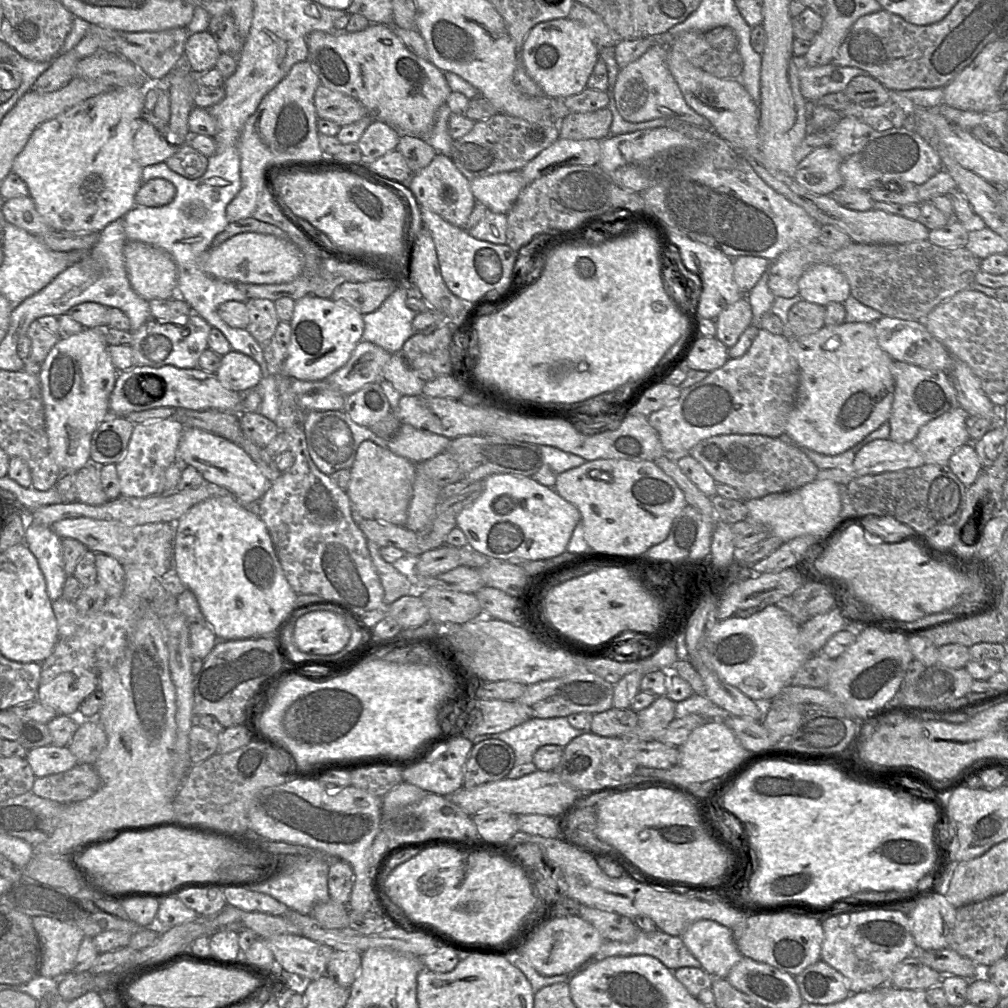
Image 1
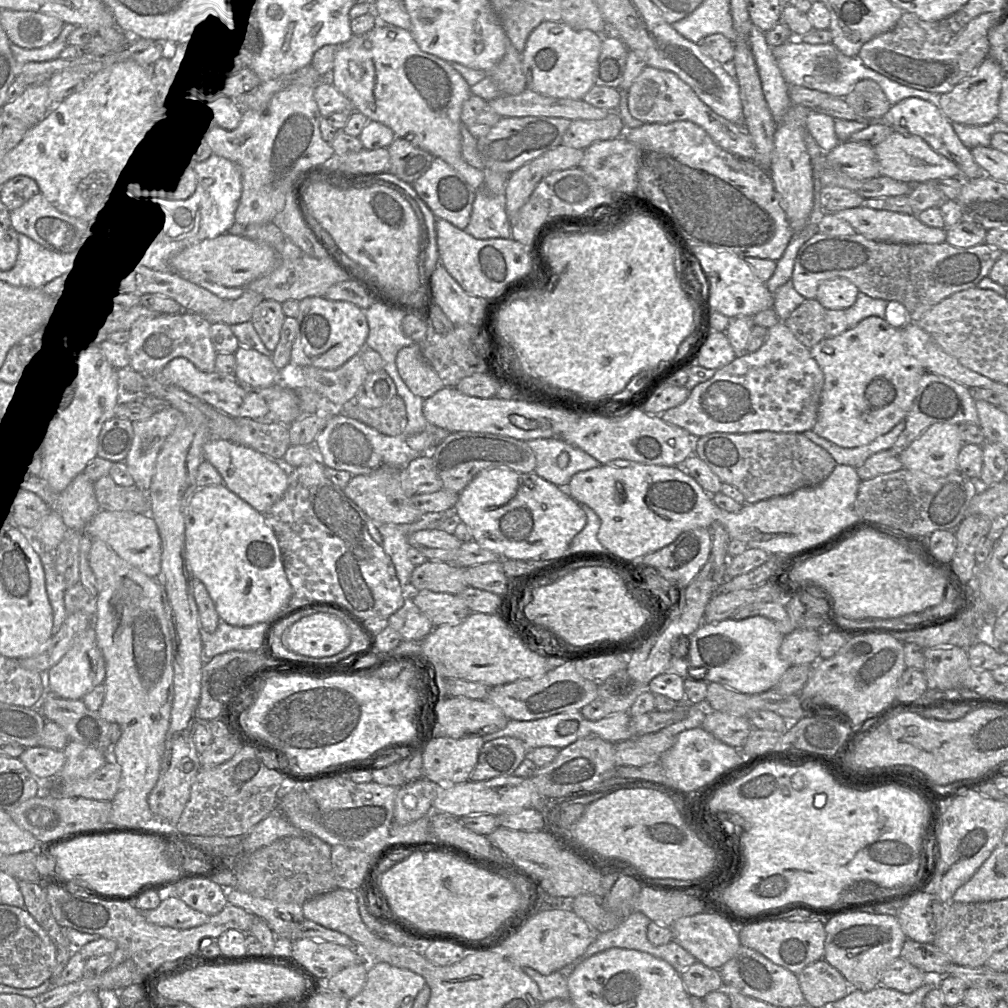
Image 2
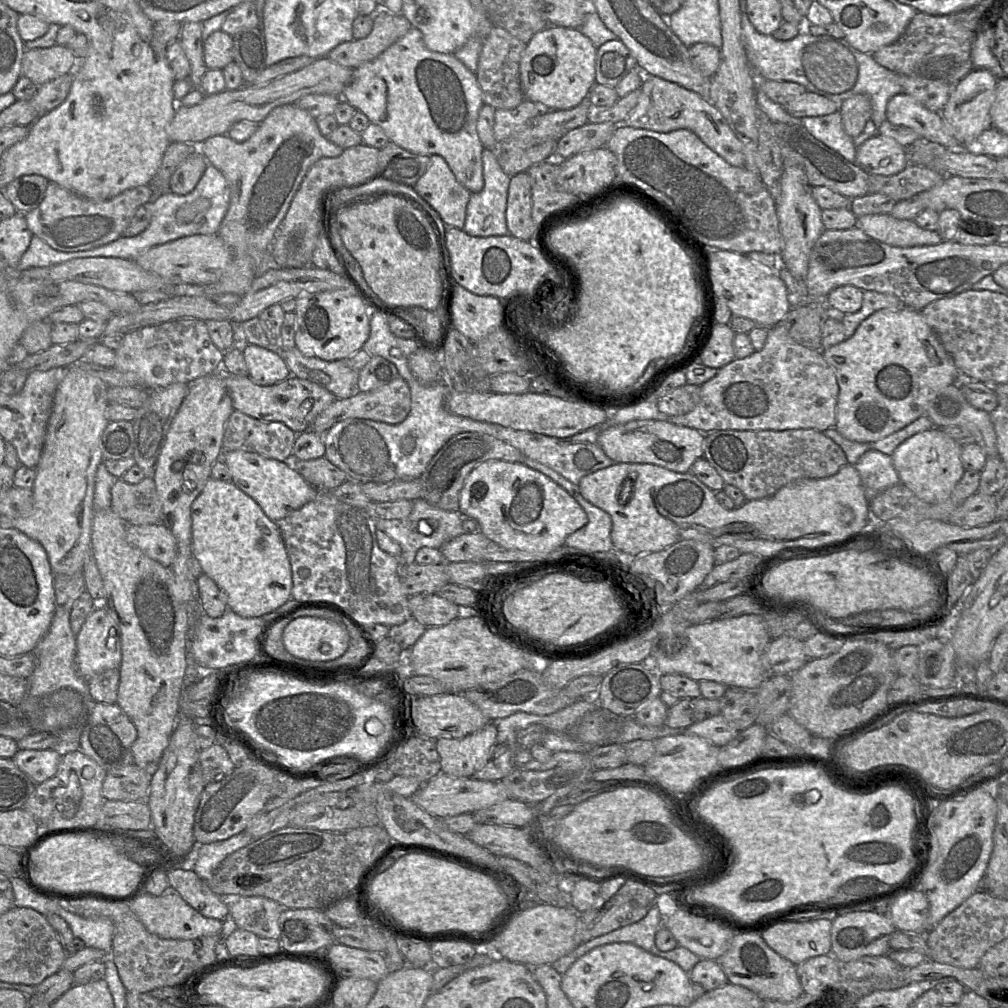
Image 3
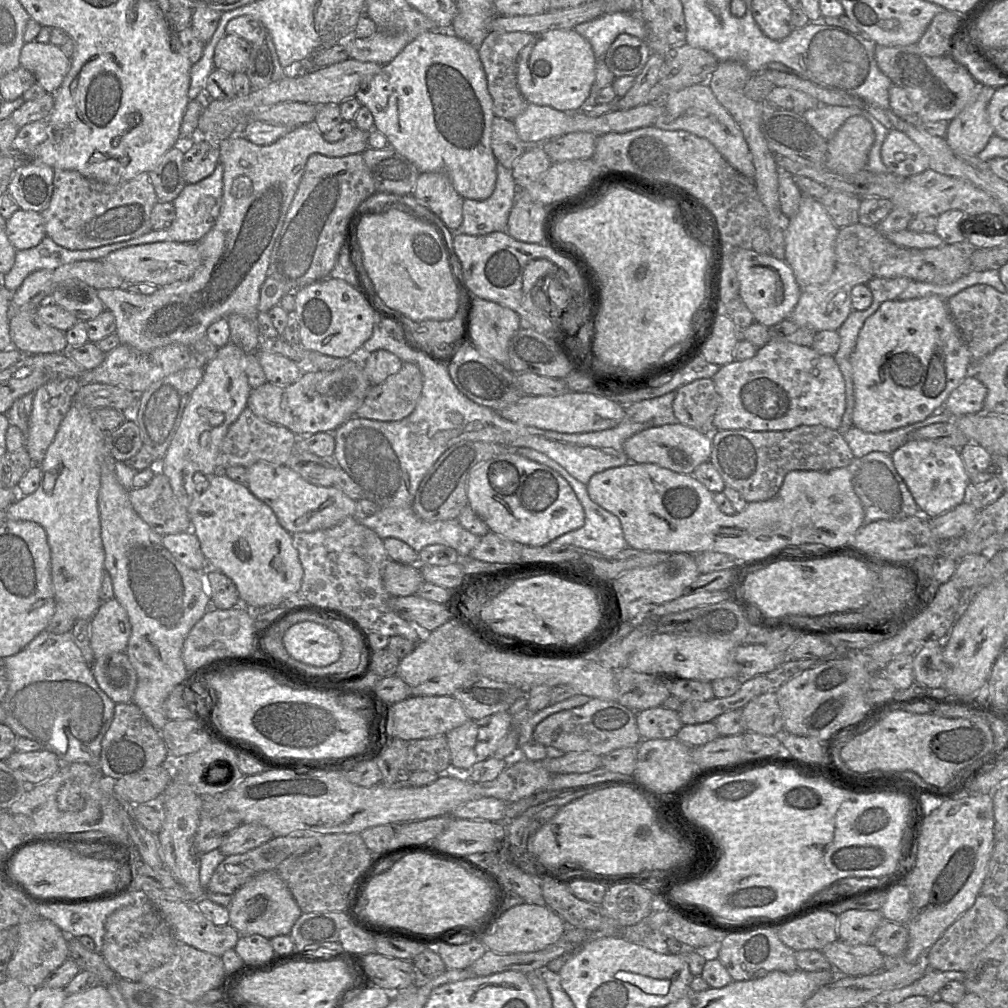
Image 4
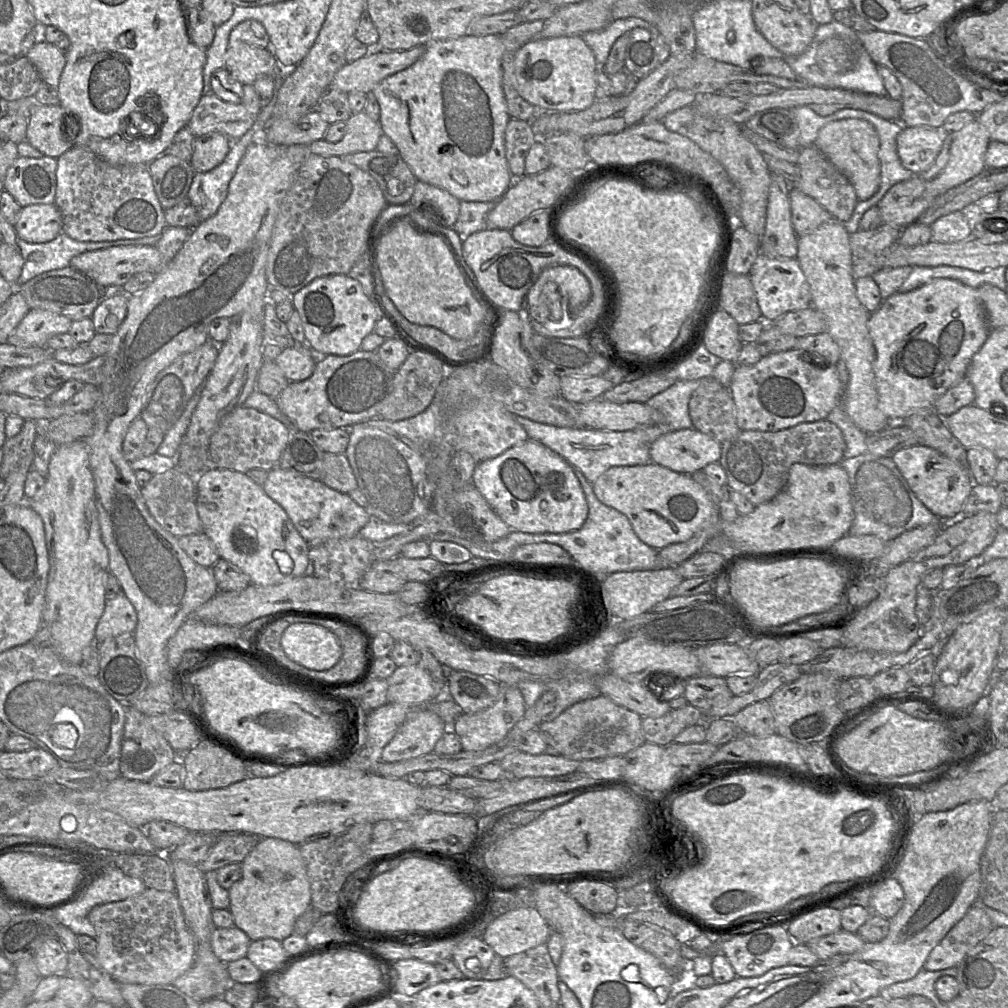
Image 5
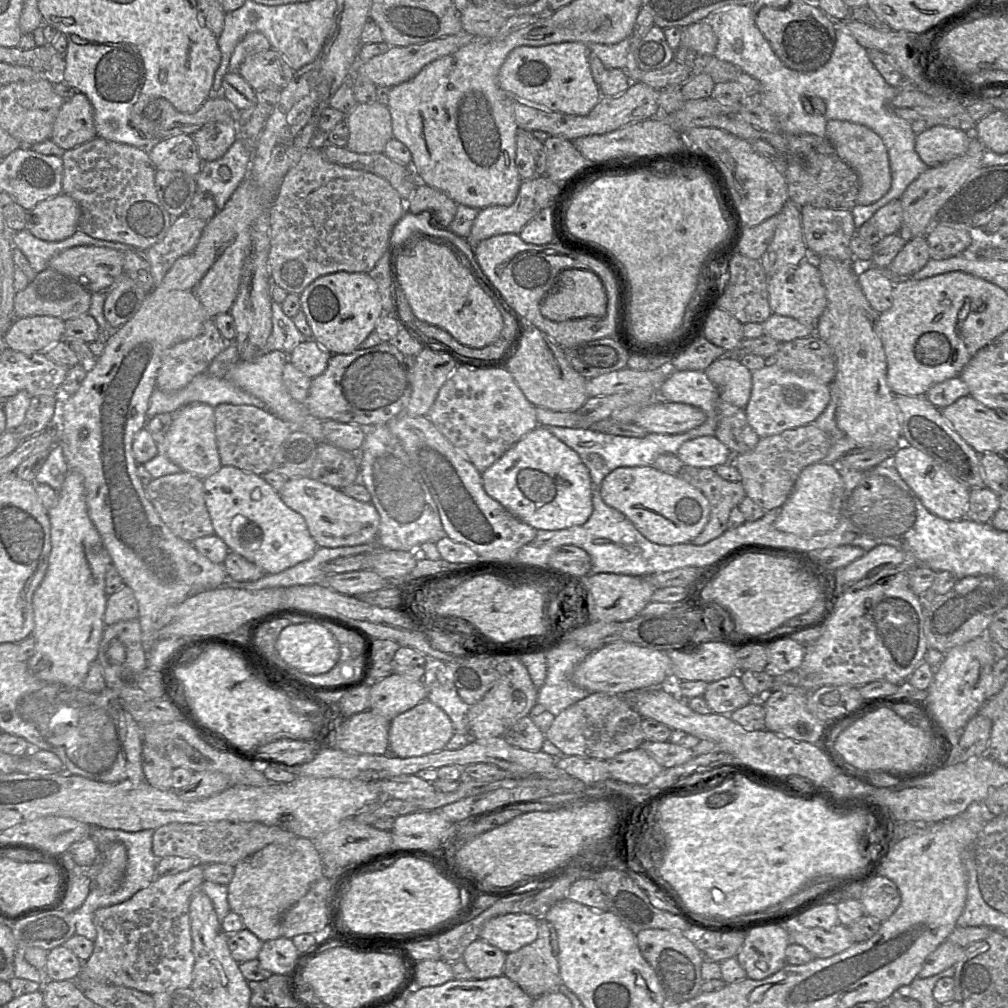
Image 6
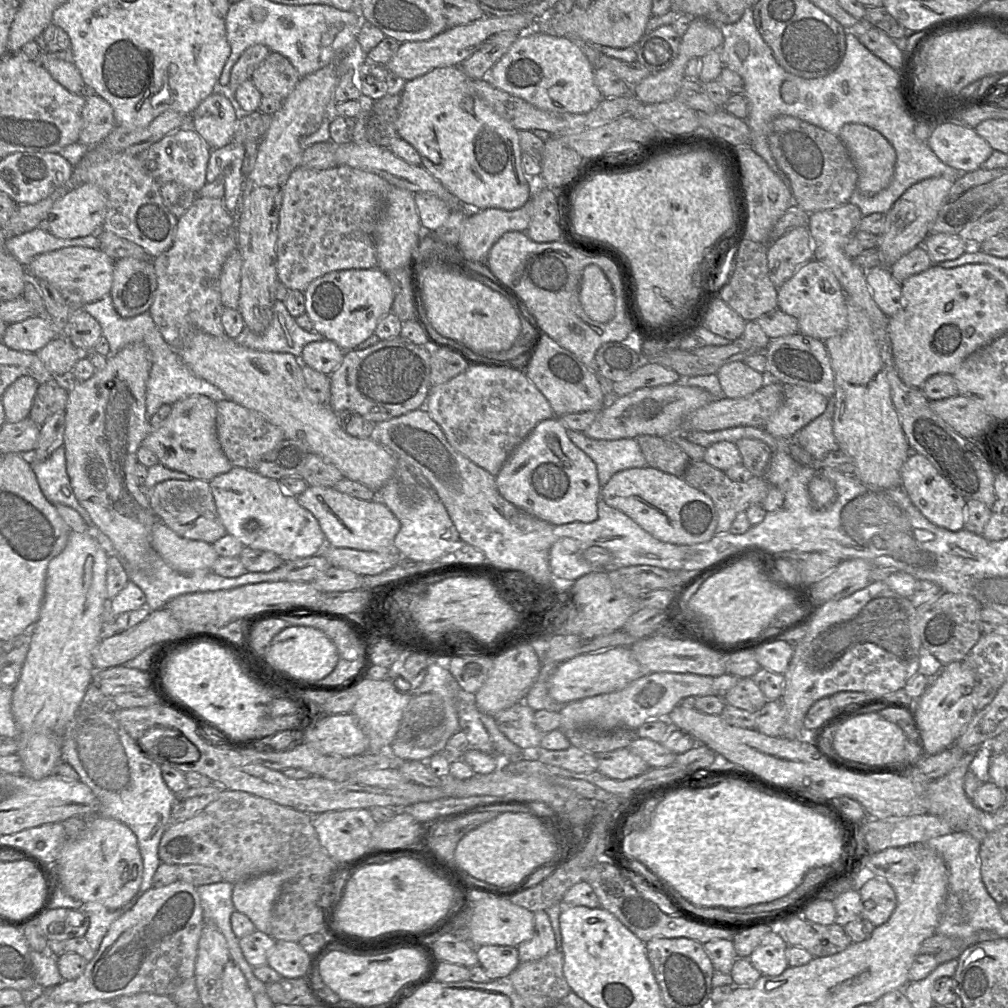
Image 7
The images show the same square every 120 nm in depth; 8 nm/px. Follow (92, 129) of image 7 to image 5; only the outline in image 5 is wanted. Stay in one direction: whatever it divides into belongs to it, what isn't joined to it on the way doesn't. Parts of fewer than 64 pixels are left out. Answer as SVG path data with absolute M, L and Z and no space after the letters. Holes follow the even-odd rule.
M35 104L28 119L25 141L43 155L57 159L73 146L64 131L66 116L67 112L59 104Z

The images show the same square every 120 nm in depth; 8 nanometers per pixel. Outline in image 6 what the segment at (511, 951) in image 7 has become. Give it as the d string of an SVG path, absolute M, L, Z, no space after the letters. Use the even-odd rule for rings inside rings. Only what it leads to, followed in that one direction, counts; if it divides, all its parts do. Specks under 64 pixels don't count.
M481 938L464 951L462 961L473 973L473 979L487 979L503 975L507 953Z

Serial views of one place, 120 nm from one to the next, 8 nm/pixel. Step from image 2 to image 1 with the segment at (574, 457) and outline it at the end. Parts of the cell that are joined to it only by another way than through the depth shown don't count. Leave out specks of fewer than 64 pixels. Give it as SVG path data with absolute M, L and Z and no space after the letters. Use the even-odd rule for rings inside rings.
M538 445L538 448L542 456L542 465L531 477L549 488L554 488L559 474L586 462L580 456L564 452L552 446Z

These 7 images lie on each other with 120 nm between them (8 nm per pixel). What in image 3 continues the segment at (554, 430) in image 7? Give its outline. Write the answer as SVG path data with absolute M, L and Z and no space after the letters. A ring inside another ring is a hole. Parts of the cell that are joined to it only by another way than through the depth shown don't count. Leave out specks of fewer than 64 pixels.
M488 460L477 465L468 475L460 491L459 509L463 517L478 521L481 532L492 542L510 549L530 553L550 553L565 539L588 523L588 516L579 503L546 475L520 462Z

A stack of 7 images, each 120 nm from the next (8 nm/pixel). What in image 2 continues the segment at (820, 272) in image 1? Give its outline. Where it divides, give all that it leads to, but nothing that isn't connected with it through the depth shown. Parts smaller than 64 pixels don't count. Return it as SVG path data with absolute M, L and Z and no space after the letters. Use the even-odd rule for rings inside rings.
M834 278L818 286L815 299L826 310L846 310L855 303L858 293L858 288L848 279Z

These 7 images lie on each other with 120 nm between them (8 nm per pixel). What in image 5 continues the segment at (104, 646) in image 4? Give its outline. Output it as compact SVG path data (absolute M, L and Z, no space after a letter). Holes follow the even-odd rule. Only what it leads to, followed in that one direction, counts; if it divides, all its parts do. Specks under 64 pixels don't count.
M120 591L112 598L107 598L104 611L97 623L95 630L95 643L102 643L110 637L116 637L123 633L134 633L137 626L137 613L127 596Z

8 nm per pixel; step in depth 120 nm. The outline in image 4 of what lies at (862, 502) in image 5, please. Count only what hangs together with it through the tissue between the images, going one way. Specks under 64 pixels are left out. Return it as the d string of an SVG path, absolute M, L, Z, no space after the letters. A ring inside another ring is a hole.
M874 451L859 458L854 457L847 468L851 473L854 491L864 508L864 524L921 515L921 511L906 483L898 474L890 454Z

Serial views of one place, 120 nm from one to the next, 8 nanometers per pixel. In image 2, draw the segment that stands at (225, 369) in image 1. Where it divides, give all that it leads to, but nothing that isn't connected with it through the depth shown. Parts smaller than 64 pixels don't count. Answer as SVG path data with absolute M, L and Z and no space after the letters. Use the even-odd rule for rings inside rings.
M238 347L234 355L236 358L234 375L242 383L255 388L264 388L278 382L280 370L274 365L271 357L255 349L243 347Z

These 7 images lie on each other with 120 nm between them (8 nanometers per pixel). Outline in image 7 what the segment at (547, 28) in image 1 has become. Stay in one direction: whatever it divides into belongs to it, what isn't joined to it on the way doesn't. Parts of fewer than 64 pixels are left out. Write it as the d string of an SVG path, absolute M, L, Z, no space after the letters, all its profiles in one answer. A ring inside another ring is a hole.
M538 31L522 34L484 79L494 87L544 111L586 113L603 99L595 84L594 69L582 50L568 38Z

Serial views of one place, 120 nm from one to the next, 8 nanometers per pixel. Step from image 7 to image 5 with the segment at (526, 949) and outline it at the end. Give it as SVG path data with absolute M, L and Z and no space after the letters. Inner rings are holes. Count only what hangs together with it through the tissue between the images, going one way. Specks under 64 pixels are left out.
M547 944L504 957L508 974L530 989L540 1007L560 1005L557 967L551 960Z

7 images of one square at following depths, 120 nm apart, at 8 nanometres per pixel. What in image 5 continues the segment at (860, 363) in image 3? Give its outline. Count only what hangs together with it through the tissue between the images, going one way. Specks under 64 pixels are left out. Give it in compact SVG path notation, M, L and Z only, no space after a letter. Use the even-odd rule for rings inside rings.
M949 278L935 279L916 289L904 293L896 291L886 298L880 307L870 314L867 327L875 349L873 372L878 394L879 408L889 420L903 420L916 410L934 408L934 403L938 397L940 397L952 385L956 384L961 379L966 378L966 373L973 355L983 345L989 334L987 315L984 306L978 297L977 289Z

